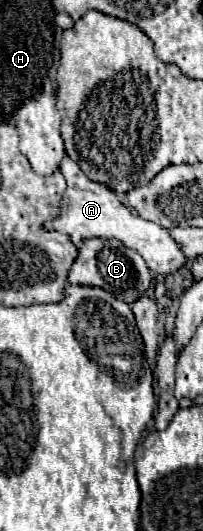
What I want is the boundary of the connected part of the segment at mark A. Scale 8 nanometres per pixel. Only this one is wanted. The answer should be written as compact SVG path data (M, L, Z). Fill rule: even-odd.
M64 156L62 164L60 164L60 172L64 174L68 186L60 200L58 216L44 222L44 230L66 234L66 236L70 236L70 240L74 244L78 244L80 240L86 240L86 238L94 238L94 236L96 238L116 238L124 246L136 250L154 274L170 274L186 264L186 256L180 252L178 244L168 236L166 228L132 214L126 206L122 206L116 200L116 196L110 192L108 186L88 180L84 176L84 172L80 170L80 166L70 156Z

